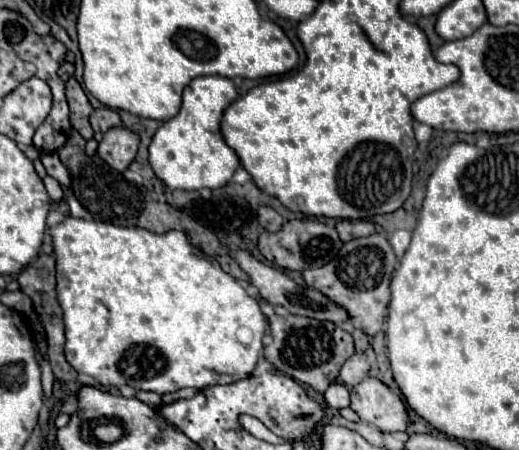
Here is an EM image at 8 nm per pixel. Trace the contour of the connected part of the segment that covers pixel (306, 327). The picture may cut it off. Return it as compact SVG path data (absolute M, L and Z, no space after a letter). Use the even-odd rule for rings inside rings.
M272 316L270 320L272 342L264 348L266 360L270 360L280 372L294 380L308 384L316 392L324 392L336 378L340 366L356 352L354 340L334 322L318 322L308 316Z

